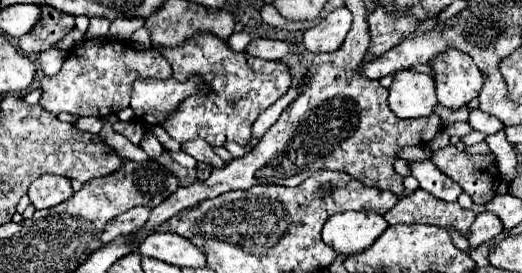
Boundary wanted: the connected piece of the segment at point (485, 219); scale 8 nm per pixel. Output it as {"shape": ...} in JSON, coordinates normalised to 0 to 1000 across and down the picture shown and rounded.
{"shape":[[[918,777],[898,835],[898,894],[902,908],[914,908],[925,886],[937,886],[941,872],[948,872],[956,850],[964,842],[964,821],[956,806],[956,791],[944,791],[944,777]]]}

